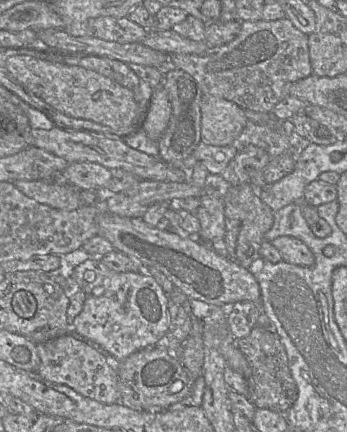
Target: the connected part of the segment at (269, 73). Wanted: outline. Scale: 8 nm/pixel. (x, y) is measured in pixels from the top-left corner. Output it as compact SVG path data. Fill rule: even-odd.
M288 18L273 21L243 21L240 33L232 41L210 47L202 54L170 54L169 67L184 70L199 84L203 95L212 95L232 101L257 112L271 112L288 94L289 86L313 74L310 62L308 35L298 30Z

